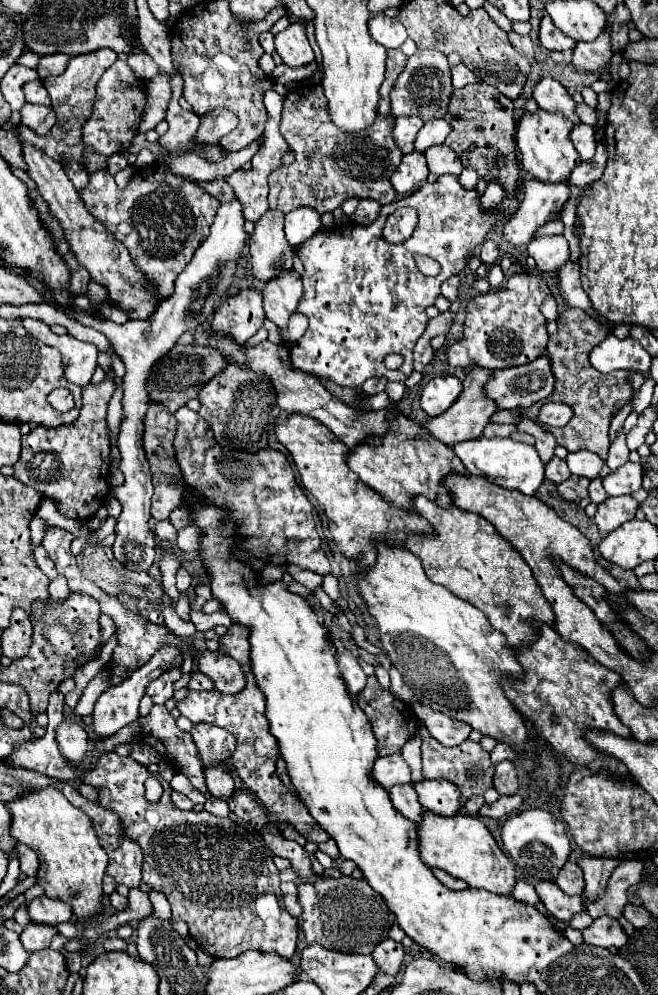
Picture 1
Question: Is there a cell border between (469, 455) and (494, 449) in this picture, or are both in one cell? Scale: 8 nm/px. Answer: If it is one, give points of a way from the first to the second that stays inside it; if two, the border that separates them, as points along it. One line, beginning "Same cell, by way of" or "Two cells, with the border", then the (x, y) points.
Same cell, by way of (481, 448)

